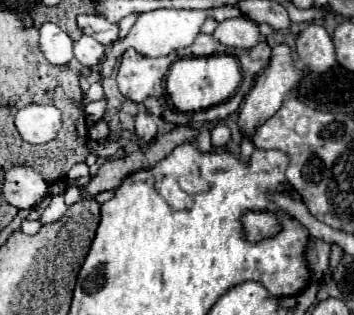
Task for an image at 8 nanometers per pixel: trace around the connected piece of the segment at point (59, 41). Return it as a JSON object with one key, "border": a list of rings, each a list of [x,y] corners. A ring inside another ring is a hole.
{"border":[[[45,23],[39,35],[39,47],[51,65],[67,65],[73,59],[73,41],[55,23]]]}

